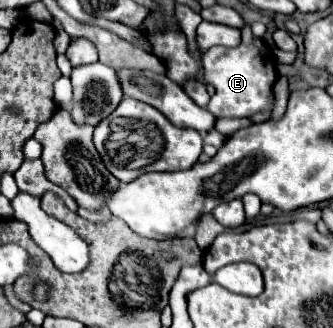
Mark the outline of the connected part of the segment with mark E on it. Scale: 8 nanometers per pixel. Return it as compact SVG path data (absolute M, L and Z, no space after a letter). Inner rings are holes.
M250 26L242 28L242 42L236 48L214 46L210 52L204 54L202 64L206 70L206 84L216 88L216 94L210 98L208 110L216 118L250 118L256 112L262 112L270 106L272 100L272 86L278 78L276 64L272 62L274 55L271 48L264 44L264 40L256 38Z

